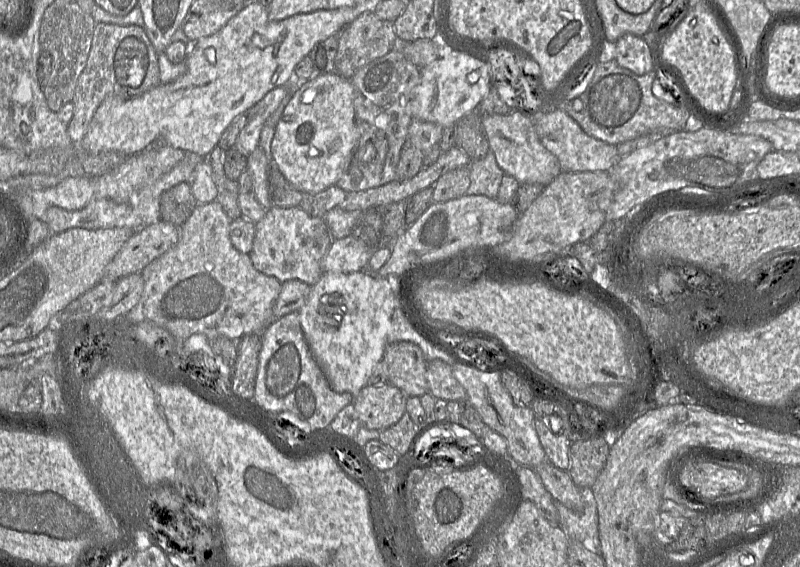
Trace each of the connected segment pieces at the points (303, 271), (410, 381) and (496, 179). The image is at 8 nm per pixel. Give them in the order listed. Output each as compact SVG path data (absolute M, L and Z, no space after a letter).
M273 205L266 210L264 217L255 224L255 236L249 256L257 271L275 277L281 283L288 280L300 280L313 286L323 274L321 260L327 253L331 243L332 237L324 218L310 216L298 207L282 208Z
M409 341L387 344L383 361L388 366L388 382L408 397L429 393L426 381L428 362L419 346Z
M491 149L485 157L471 161L469 165L470 186L467 195L484 195L496 199L499 187L504 176L504 171L497 164Z

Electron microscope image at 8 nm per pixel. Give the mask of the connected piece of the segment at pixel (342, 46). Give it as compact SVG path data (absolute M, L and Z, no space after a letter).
M371 10L363 12L338 34L338 49L335 57L335 72L350 79L357 70L398 47L399 41L394 24L378 18Z

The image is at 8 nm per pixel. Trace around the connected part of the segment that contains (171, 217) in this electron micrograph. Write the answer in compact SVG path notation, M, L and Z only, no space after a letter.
M181 182L162 193L160 219L181 227L198 205L189 182Z

